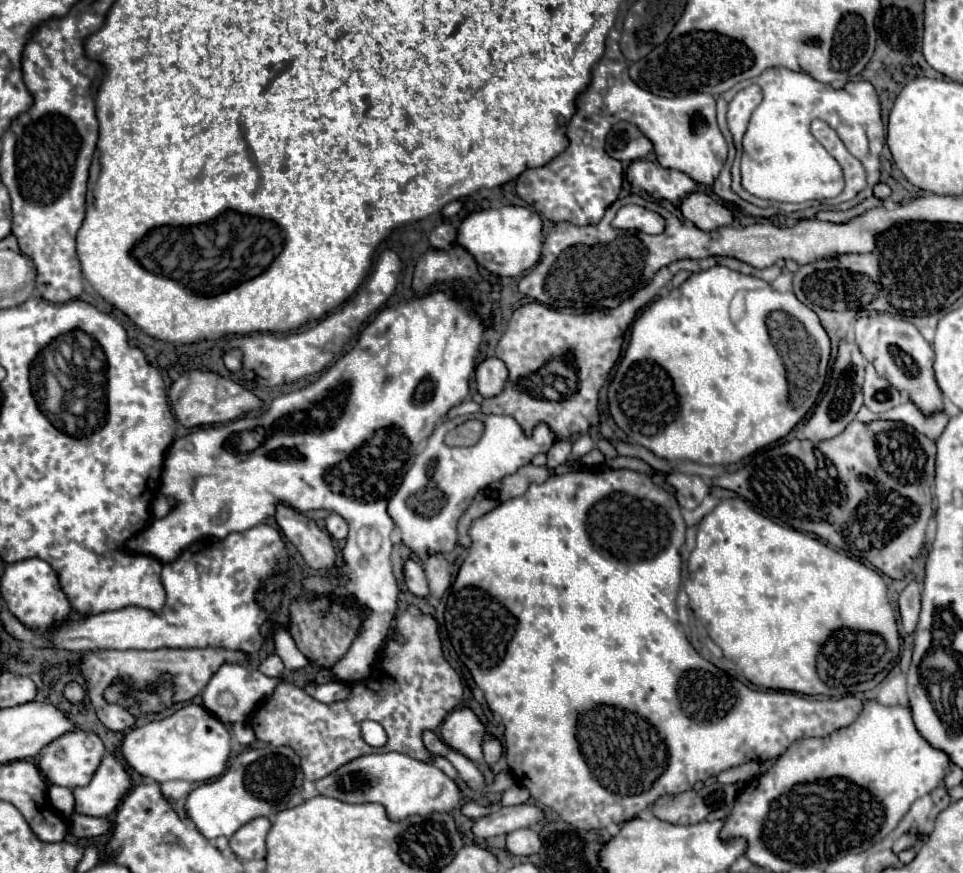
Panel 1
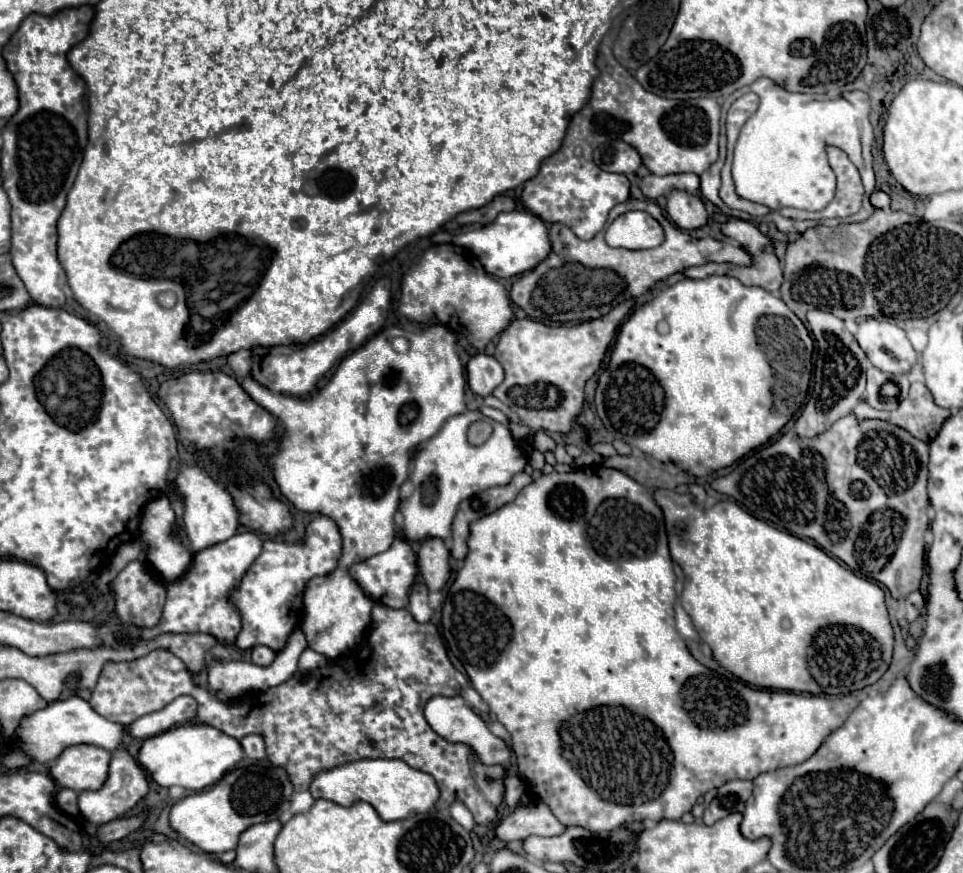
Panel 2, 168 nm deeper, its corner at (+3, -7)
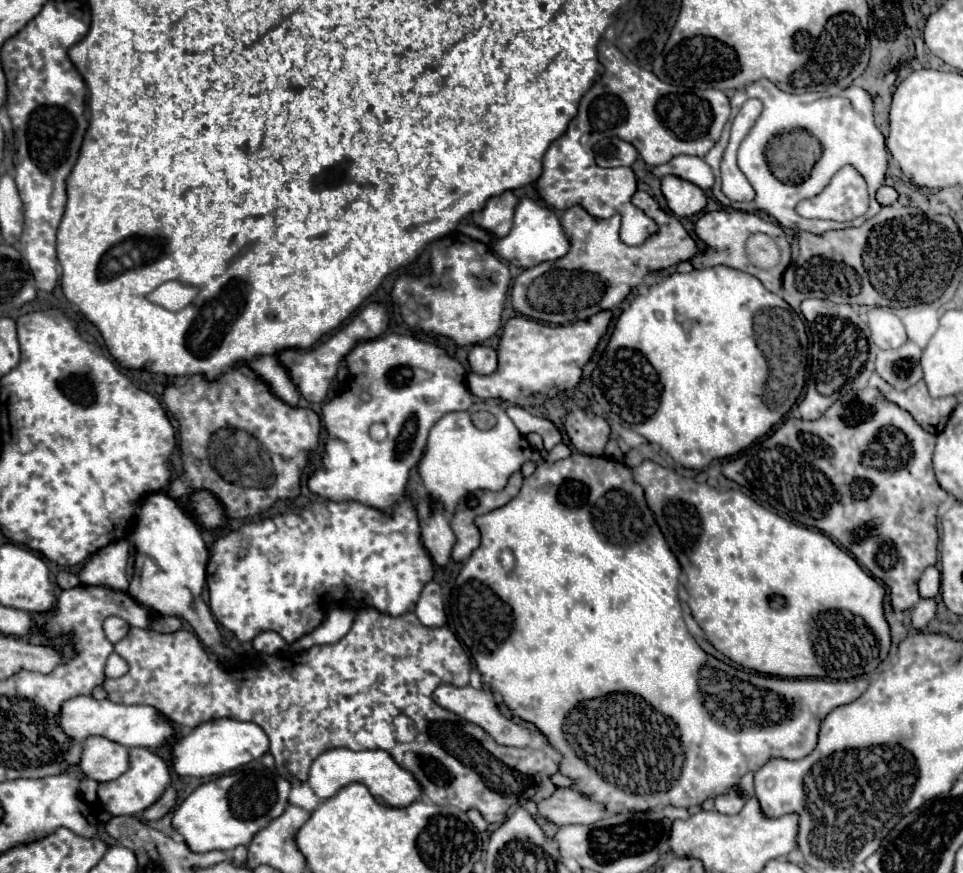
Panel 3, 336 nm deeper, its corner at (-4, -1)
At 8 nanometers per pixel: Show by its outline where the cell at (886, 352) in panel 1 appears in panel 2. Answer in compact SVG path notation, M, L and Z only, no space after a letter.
M867 318L859 324L855 338L871 364L883 372L907 374L917 364L917 352L897 324Z

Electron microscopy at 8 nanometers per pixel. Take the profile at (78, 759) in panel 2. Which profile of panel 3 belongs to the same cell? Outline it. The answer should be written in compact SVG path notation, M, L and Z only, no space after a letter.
M90 736L84 740L84 752L80 770L98 782L116 780L116 776L122 776L130 768L128 748L112 742L104 736Z

